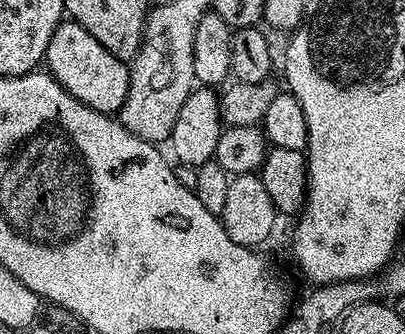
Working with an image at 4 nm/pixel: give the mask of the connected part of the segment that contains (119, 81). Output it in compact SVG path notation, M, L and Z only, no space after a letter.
M62 19L60 26L51 34L51 42L45 51L44 67L79 102L91 110L106 114L120 113L129 89L129 64L115 58L98 40L91 38L83 26L74 20Z

